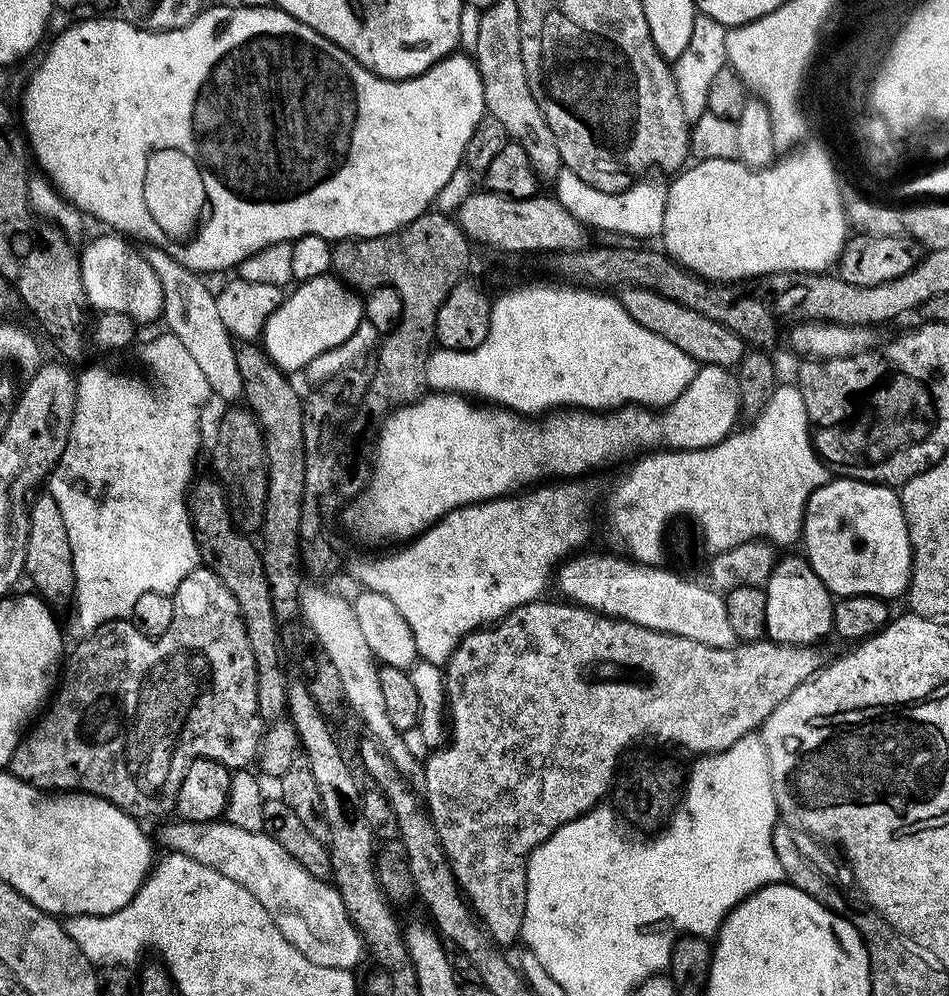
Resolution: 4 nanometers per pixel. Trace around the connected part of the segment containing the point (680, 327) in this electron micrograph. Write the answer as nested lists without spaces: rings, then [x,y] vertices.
[[[625,288],[619,293],[618,299],[626,314],[630,314],[638,326],[646,326],[646,330],[650,330],[650,334],[658,334],[658,338],[666,338],[666,342],[678,346],[678,350],[696,361],[697,365],[713,364],[731,369],[744,357],[745,341],[726,326],[706,318],[706,314],[698,314],[698,310],[678,306],[678,302],[670,302],[649,288]]]

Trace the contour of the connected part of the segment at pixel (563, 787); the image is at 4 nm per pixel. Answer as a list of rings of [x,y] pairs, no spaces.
[[[541,598],[532,601],[531,604],[518,606],[507,616],[503,616],[499,622],[478,628],[475,632],[460,639],[443,669],[446,720],[450,725],[450,732],[452,728],[452,744],[446,745],[445,743],[429,751],[423,761],[422,796],[426,801],[426,811],[436,824],[440,845],[444,847],[446,858],[454,870],[454,878],[467,896],[469,904],[472,905],[476,919],[483,924],[485,932],[492,937],[492,940],[501,946],[512,944],[515,940],[517,943],[518,937],[524,931],[528,855],[542,842],[546,842],[546,838],[554,835],[566,822],[577,820],[579,816],[592,811],[603,801],[600,799],[612,788],[612,775],[616,772],[616,763],[619,762],[620,755],[631,744],[653,740],[656,744],[677,744],[678,747],[685,748],[688,752],[696,752],[695,754],[711,754],[726,750],[734,746],[738,738],[753,735],[763,724],[764,719],[799,684],[809,680],[826,663],[826,657],[819,652],[821,649],[816,646],[799,648],[793,644],[775,644],[772,640],[765,638],[736,642],[732,647],[719,648],[691,641],[690,638],[648,629],[642,625],[632,624],[629,620],[617,619],[614,616],[580,607],[578,604],[571,602],[555,604],[554,601],[548,599]]]

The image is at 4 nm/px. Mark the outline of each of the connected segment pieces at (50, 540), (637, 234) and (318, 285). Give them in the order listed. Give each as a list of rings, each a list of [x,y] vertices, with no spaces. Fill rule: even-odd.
[[[44,494],[28,505],[28,537],[26,538],[26,562],[24,576],[45,601],[67,601],[76,590],[76,575],[72,566],[70,536],[66,534],[66,522],[62,522],[62,510],[51,494]]]
[[[561,170],[554,181],[554,197],[565,210],[589,229],[601,228],[604,232],[614,232],[617,237],[633,235],[634,238],[652,242],[651,240],[655,236],[657,239],[664,230],[668,184],[665,181],[648,179],[637,179],[624,192],[603,192],[582,182],[578,174]]]
[[[332,274],[310,278],[296,286],[292,293],[288,292],[270,314],[262,331],[262,349],[283,373],[298,372],[307,369],[308,364],[314,362],[314,358],[331,353],[338,346],[342,346],[342,342],[350,340],[354,330],[358,330],[364,320],[363,299],[359,295],[356,297],[343,280]]]

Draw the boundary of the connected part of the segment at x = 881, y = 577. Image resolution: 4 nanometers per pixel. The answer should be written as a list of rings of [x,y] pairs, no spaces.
[[[832,478],[814,490],[804,510],[803,544],[802,552],[808,565],[812,567],[814,574],[818,574],[818,578],[822,578],[833,597],[866,594],[893,598],[892,596],[903,597],[907,593],[908,580],[912,576],[910,534],[899,495],[883,484]]]

